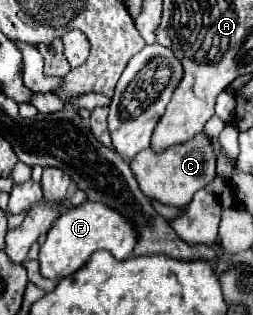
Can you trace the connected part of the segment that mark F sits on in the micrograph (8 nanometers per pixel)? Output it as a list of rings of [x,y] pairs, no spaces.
[[[83,202],[77,208],[69,208],[53,222],[51,230],[47,232],[47,240],[41,244],[39,272],[43,278],[63,280],[65,276],[77,272],[97,250],[107,250],[117,260],[125,260],[133,252],[135,236],[137,232],[133,226],[129,226],[129,222],[125,222],[117,210],[109,210],[107,206],[93,202]]]

